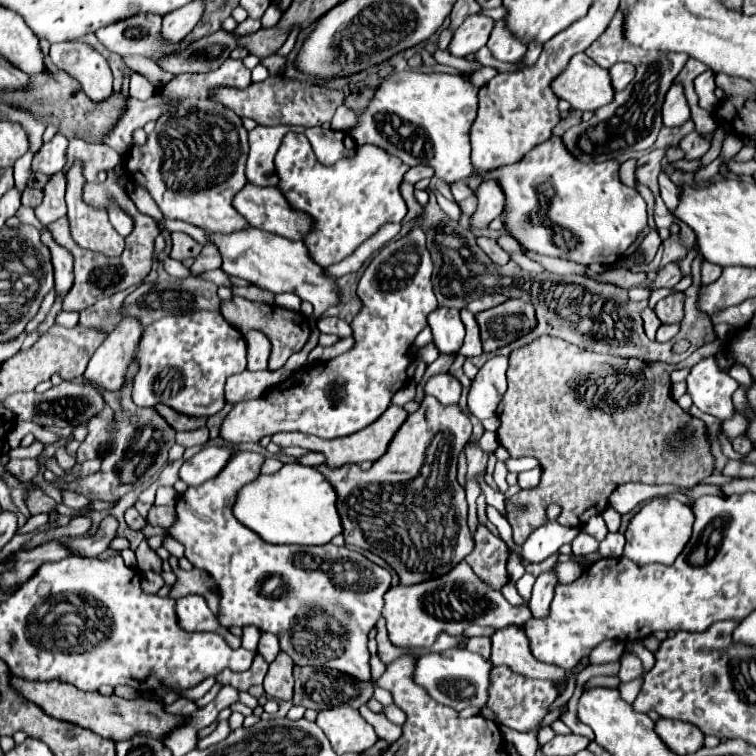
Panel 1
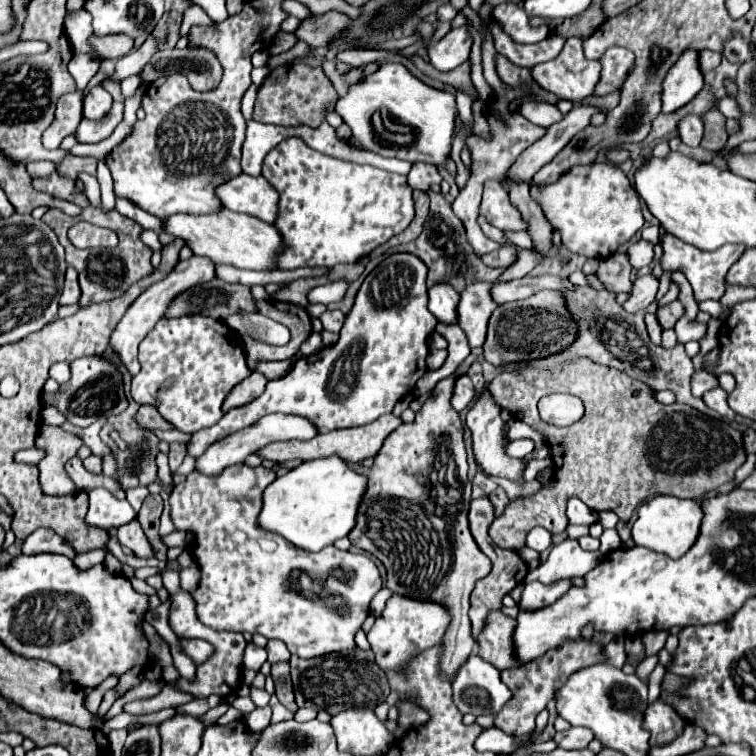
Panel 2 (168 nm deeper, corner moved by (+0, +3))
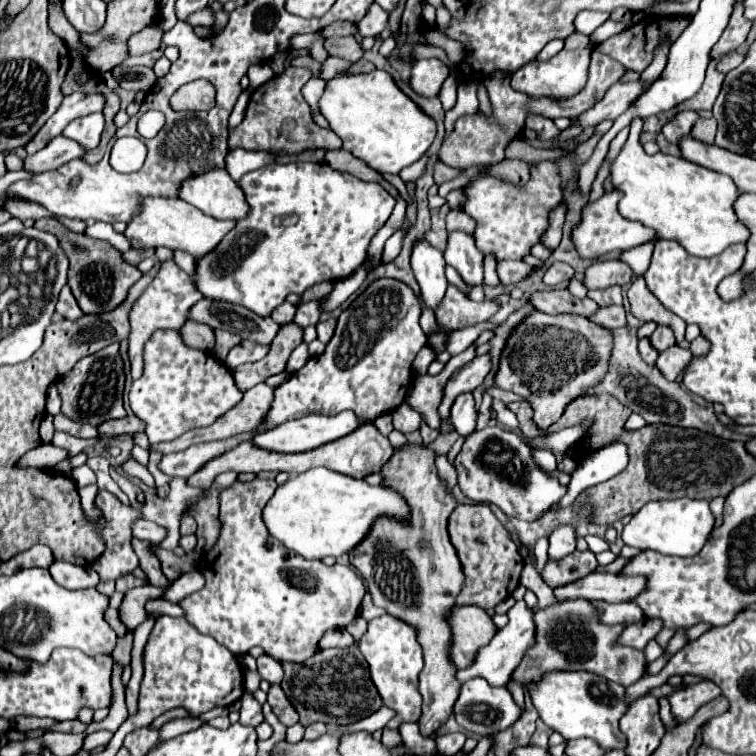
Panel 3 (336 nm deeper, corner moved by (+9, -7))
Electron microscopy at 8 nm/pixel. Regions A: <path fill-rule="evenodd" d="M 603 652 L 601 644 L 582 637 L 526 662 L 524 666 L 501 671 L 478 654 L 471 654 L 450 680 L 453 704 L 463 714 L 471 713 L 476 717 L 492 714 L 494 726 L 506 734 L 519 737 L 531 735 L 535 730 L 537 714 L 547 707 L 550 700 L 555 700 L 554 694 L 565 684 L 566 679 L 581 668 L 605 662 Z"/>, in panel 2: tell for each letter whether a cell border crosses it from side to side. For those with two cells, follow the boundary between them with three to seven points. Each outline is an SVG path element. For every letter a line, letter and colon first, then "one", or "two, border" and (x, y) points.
A: two, border (500, 671), (500, 679), (511, 692), (511, 697), (494, 714), (494, 717)

